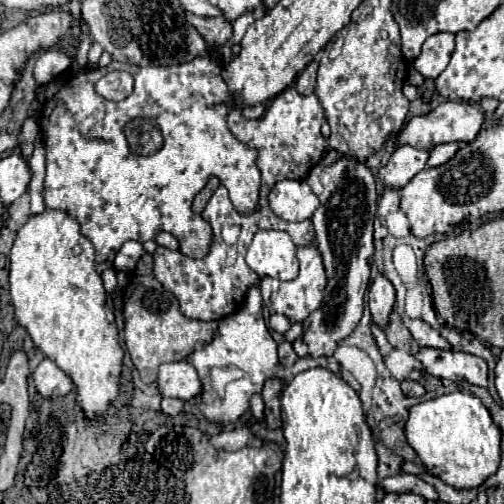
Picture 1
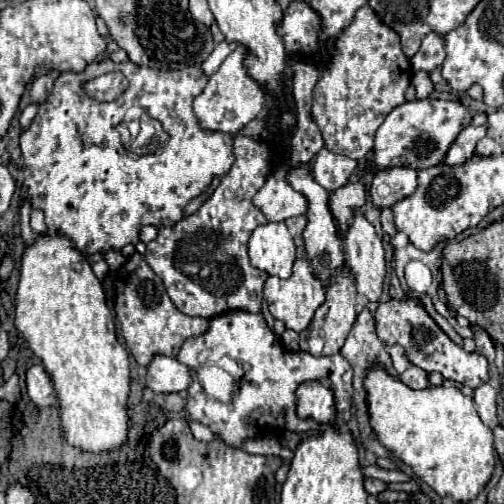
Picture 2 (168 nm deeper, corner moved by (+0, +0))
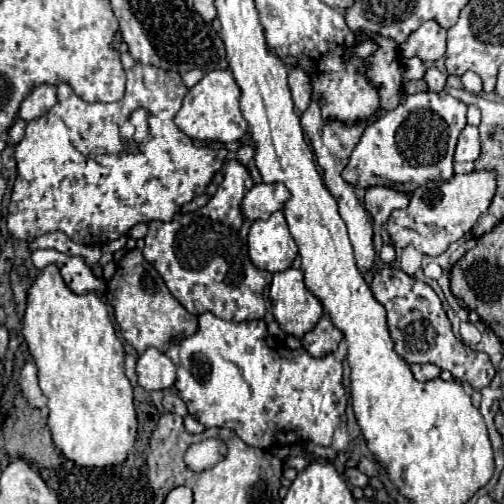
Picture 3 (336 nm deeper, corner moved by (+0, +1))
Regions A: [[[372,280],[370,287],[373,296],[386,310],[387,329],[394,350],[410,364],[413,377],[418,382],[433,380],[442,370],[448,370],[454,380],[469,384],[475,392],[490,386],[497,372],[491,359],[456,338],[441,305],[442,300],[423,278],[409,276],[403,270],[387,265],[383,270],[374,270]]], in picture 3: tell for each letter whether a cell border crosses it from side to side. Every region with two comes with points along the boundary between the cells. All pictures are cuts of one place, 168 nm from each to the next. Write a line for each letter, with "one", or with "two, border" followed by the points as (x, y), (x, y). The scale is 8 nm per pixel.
A: two, border (410, 365), (412, 363), (432, 363), (441, 370)

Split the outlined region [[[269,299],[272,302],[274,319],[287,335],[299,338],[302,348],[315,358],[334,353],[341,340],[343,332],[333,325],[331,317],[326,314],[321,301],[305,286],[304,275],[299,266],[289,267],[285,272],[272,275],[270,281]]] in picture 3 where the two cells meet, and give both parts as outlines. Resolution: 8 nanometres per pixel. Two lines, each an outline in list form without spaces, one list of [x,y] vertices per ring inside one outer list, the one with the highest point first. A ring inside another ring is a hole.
[[[297,265],[289,267],[285,272],[277,272],[272,275],[269,299],[272,302],[273,317],[279,326],[287,335],[299,339],[317,325],[325,312],[321,301],[306,288],[303,272]]]
[[[324,312],[317,325],[311,331],[306,332],[303,338],[300,338],[300,342],[309,355],[320,358],[334,353],[343,339],[343,332],[333,325],[331,317]]]

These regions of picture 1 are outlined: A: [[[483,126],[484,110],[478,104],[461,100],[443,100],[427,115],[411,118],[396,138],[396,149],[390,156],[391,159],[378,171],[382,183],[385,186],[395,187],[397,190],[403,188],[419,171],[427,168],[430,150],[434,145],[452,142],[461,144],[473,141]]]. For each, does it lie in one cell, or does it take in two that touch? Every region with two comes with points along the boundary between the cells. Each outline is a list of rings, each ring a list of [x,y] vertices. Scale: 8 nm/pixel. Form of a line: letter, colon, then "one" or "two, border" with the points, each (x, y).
A: two, border (396, 146), (411, 144), (419, 148), (425, 148), (429, 152)

